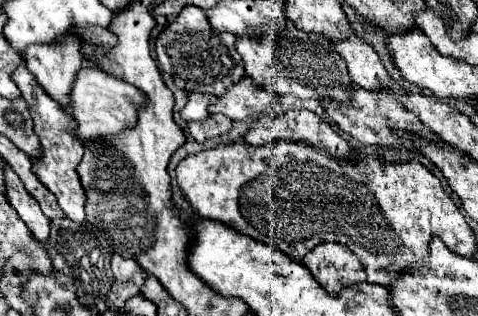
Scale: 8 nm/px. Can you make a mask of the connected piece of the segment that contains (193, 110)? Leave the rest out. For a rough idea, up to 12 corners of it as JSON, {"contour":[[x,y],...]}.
{"contour":[[189,92],[183,120],[205,120],[213,94]]}

